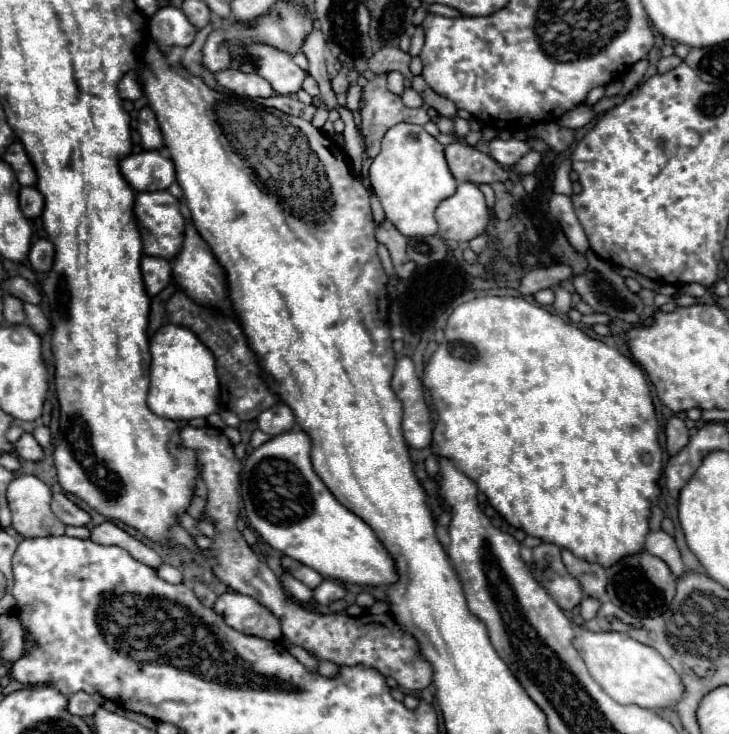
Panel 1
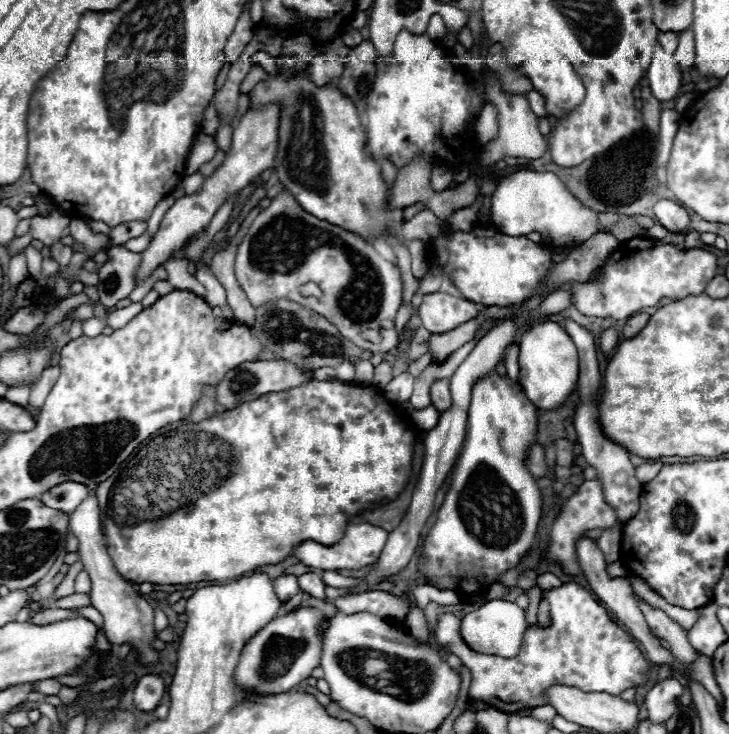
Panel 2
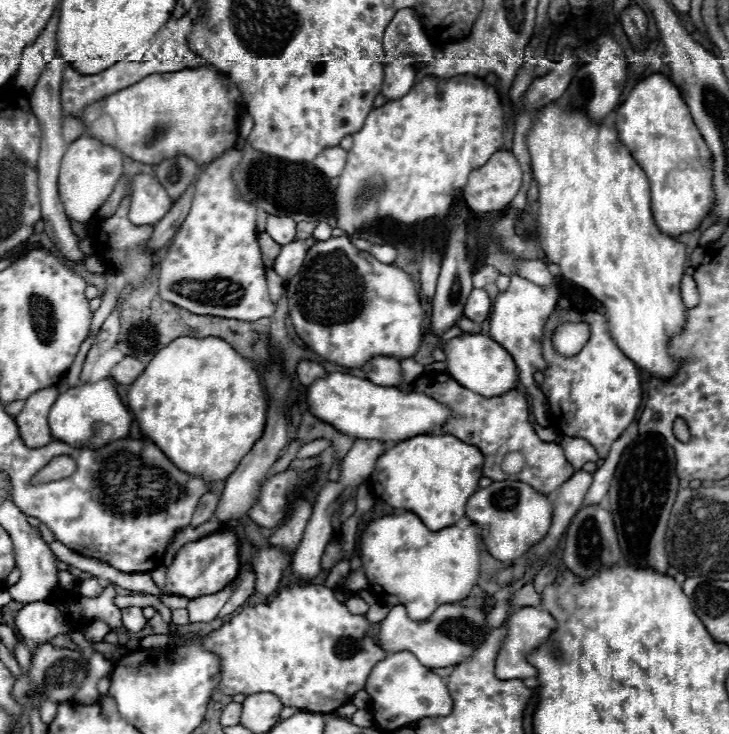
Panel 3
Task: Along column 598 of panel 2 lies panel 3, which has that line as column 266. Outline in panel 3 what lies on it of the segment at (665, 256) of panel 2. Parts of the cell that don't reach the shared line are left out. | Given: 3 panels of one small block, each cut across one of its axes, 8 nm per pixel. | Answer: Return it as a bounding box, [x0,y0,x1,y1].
[158,150,276,322]

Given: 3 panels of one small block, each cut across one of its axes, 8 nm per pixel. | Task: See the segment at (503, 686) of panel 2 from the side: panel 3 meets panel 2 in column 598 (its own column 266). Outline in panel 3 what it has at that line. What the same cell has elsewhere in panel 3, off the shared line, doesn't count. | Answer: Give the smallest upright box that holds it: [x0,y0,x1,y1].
[204,584,388,712]

